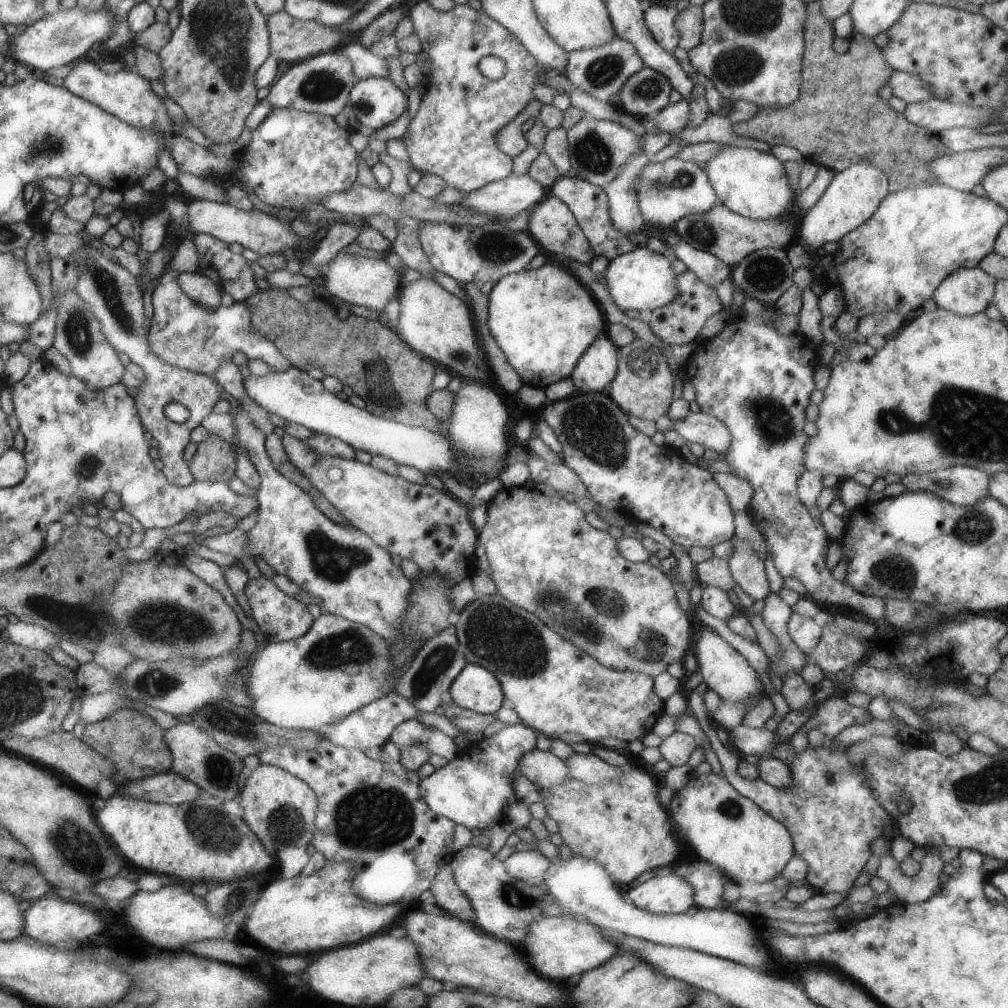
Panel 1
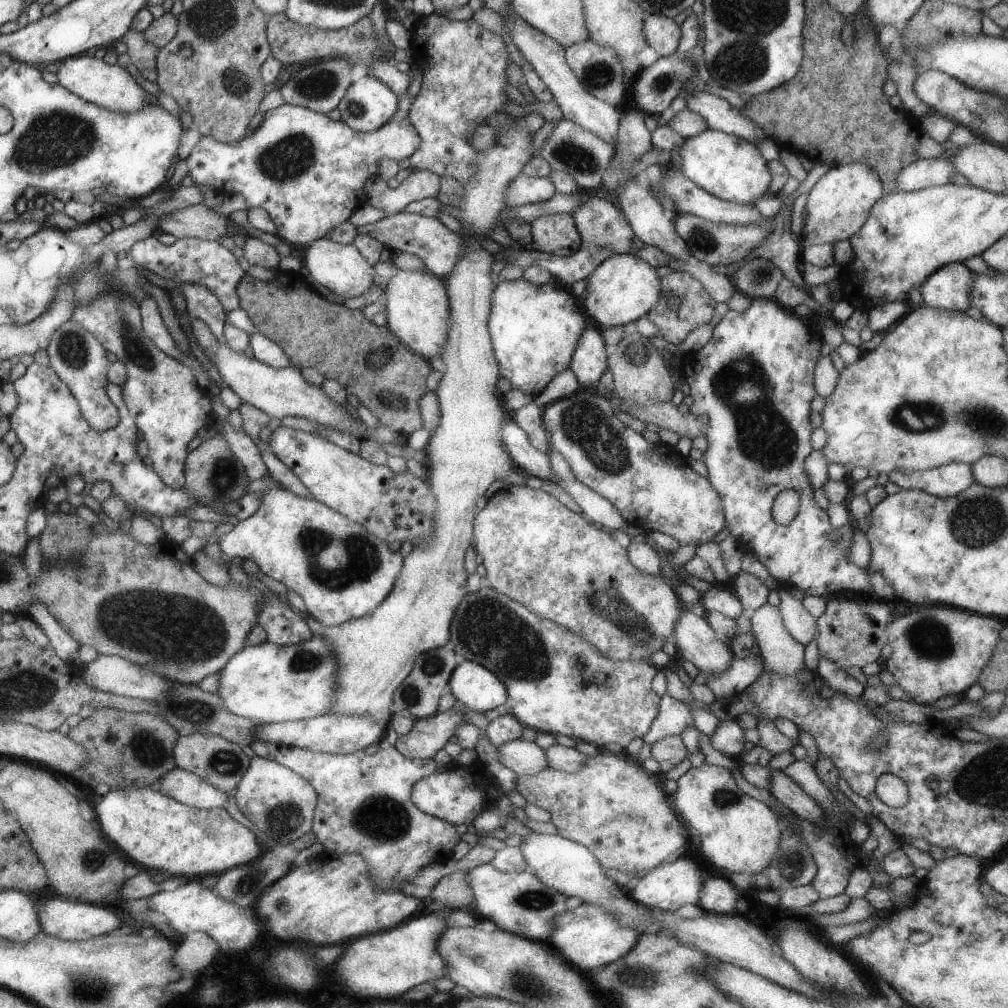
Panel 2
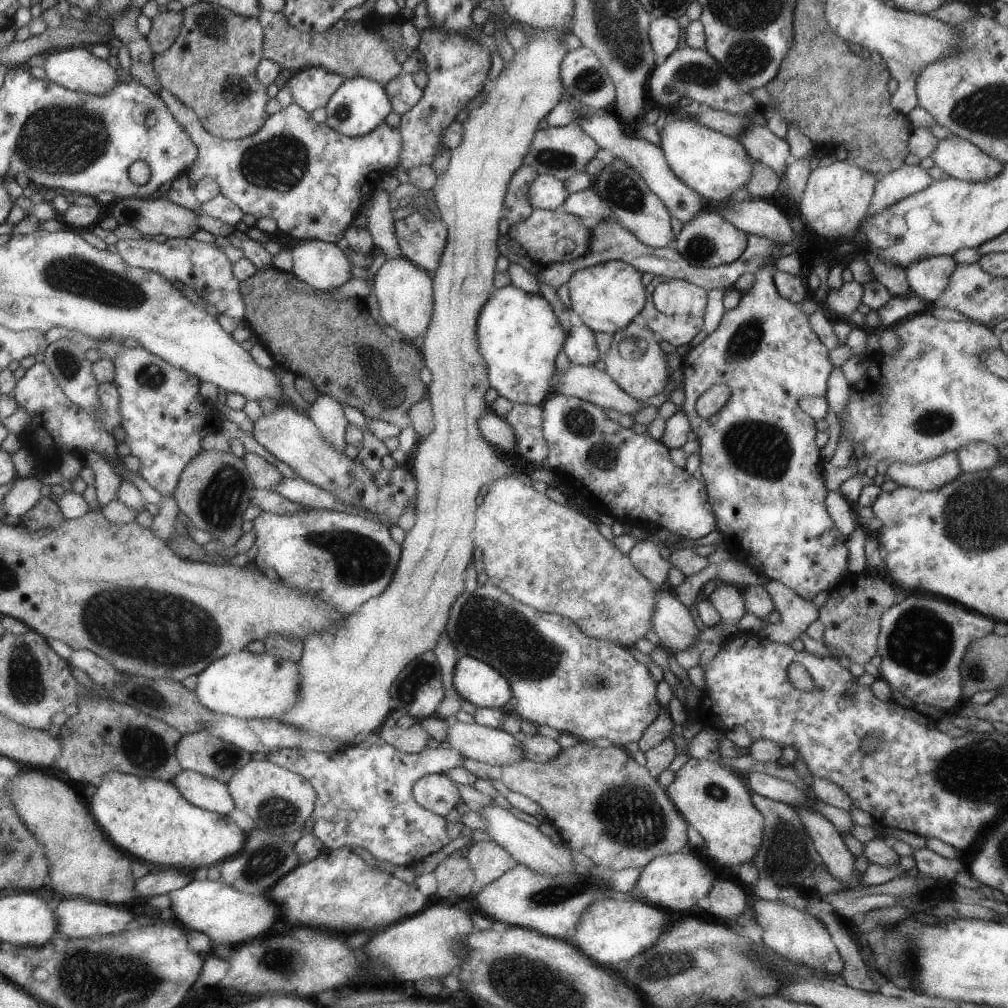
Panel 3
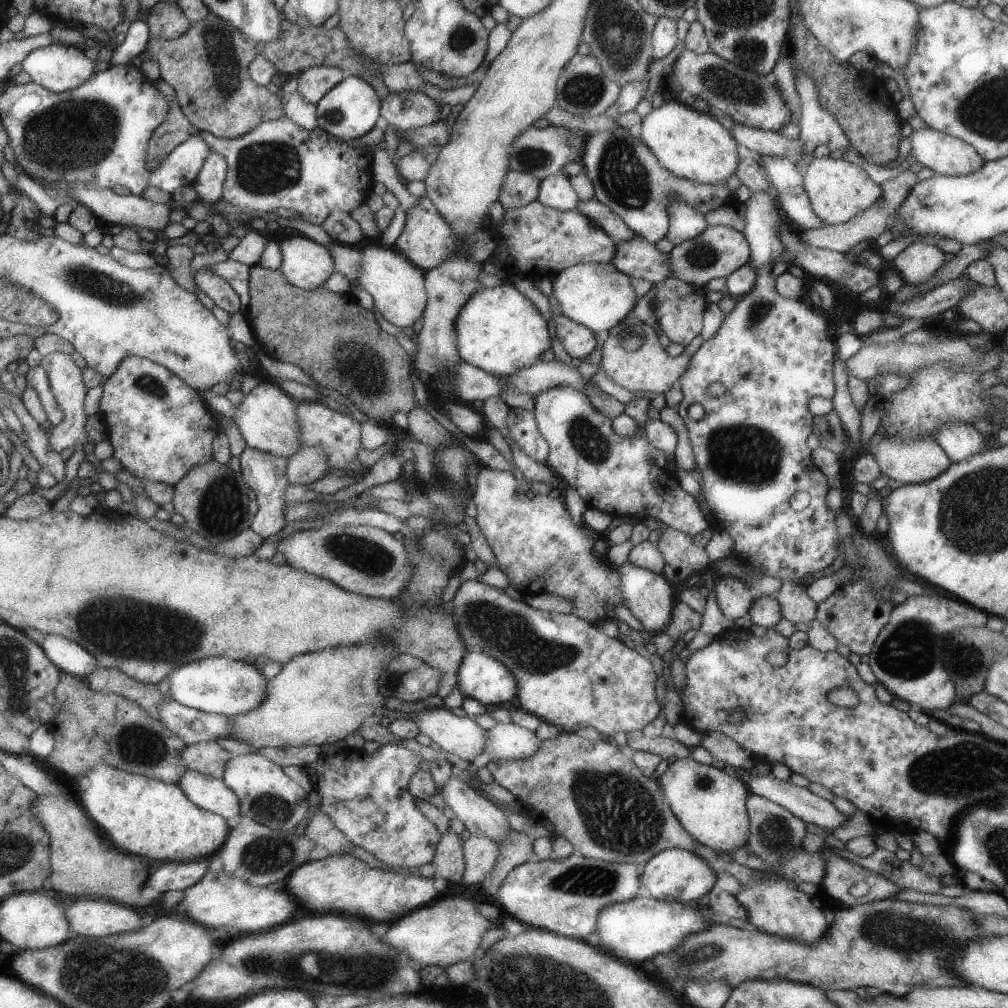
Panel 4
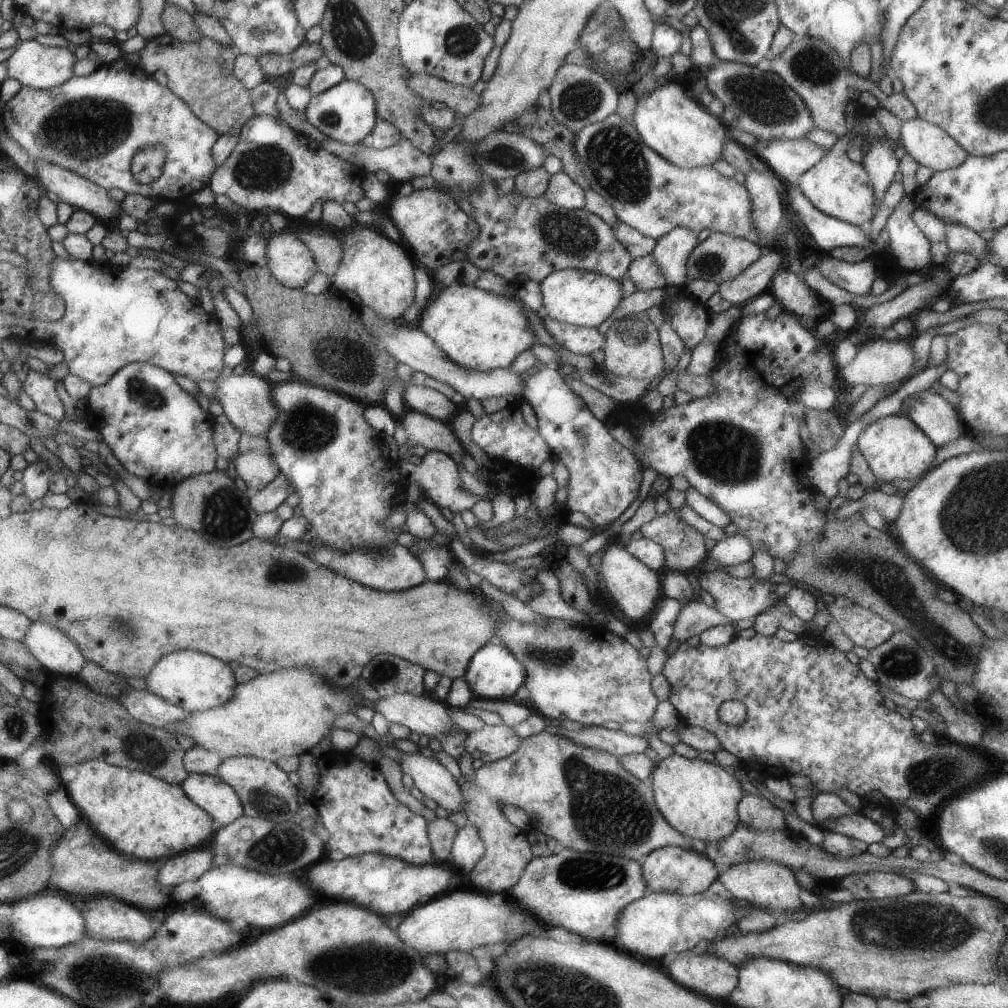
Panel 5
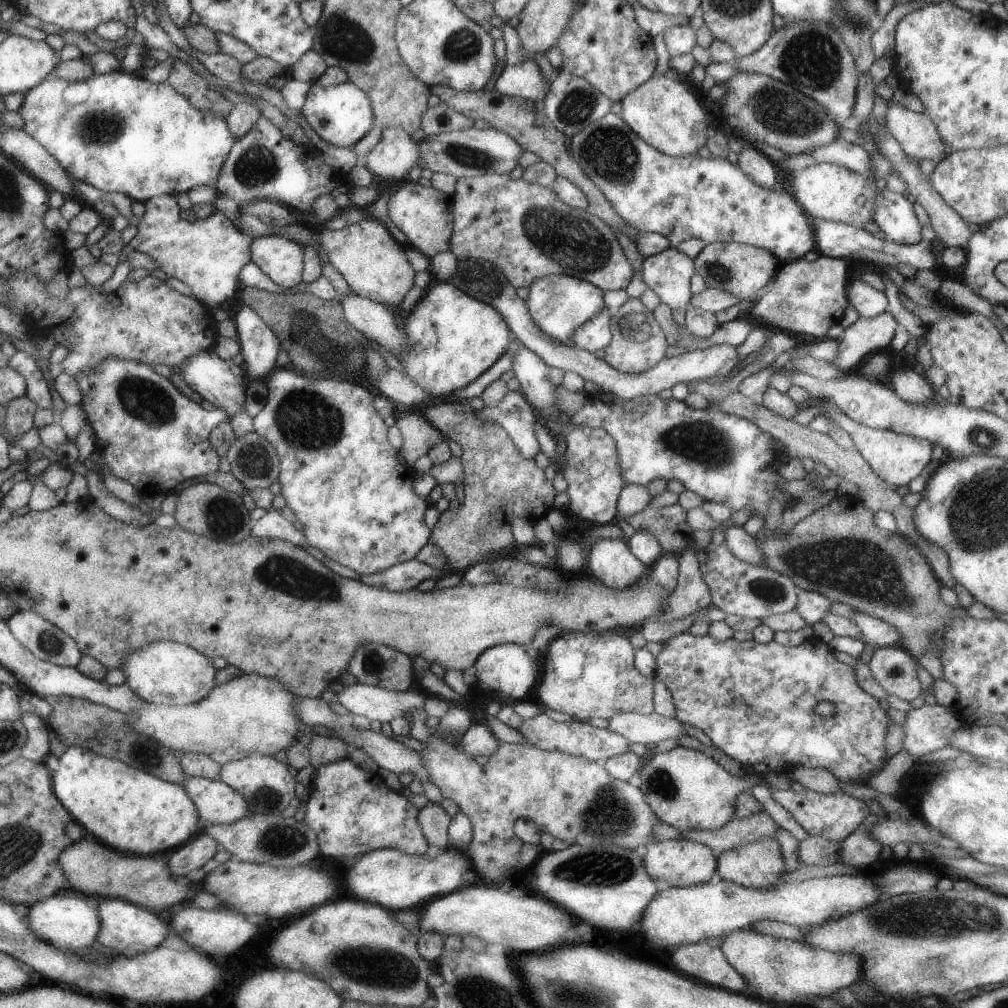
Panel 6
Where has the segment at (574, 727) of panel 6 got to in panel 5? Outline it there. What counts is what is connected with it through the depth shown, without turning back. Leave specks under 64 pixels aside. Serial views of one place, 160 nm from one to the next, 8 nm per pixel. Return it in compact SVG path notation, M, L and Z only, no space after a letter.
M550 723L550 725L554 725L557 734L566 736L581 746L596 748L615 755L617 758L628 754L643 753L651 749L645 737L631 736L621 730L612 731L606 729L605 726L583 726L578 732L569 732L560 728L556 723Z

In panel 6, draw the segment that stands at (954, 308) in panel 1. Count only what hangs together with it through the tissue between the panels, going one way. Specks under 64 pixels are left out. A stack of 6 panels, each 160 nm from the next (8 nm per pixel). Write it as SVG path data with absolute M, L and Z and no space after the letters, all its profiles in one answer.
M883 188L877 191L874 222L885 238L899 244L912 245L921 241L921 225L906 195Z

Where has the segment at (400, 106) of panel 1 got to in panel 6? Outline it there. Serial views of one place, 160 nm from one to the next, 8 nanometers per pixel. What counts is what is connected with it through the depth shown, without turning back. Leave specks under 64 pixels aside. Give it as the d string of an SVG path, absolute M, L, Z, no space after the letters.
M313 83L306 94L300 114L307 126L326 143L333 147L350 147L372 128L374 114L367 93L353 83L339 83L335 86L322 87Z

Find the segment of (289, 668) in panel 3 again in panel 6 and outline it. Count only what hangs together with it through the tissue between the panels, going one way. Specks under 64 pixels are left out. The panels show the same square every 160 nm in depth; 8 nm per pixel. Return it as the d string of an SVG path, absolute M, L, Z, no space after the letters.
M155 641L127 653L121 669L127 686L145 702L156 705L190 705L203 700L217 685L212 660L190 646L173 641Z

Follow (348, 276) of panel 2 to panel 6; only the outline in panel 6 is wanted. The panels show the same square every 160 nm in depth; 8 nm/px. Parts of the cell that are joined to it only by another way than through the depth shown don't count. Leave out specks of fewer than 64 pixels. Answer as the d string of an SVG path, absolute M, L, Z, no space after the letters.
M275 234L254 238L250 244L250 260L284 289L302 282L302 254L299 243Z

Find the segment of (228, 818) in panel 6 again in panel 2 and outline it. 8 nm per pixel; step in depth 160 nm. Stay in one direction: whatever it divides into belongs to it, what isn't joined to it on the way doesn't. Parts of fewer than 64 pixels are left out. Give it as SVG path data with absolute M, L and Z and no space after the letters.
M177 767L159 777L154 788L170 799L198 809L221 808L228 795Z

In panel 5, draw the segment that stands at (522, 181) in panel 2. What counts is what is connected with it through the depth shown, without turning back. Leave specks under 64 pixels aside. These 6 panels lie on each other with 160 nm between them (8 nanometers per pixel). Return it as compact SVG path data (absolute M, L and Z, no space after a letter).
M563 171L550 175L547 188L542 195L559 208L567 210L584 208L584 190Z

